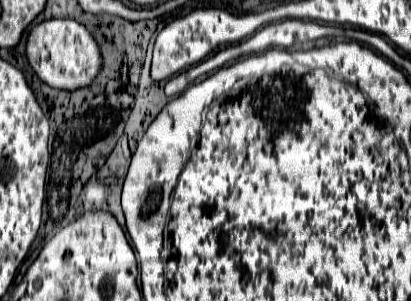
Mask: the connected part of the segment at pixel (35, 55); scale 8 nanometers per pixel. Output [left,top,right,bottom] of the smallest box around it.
[25,19,101,91]

